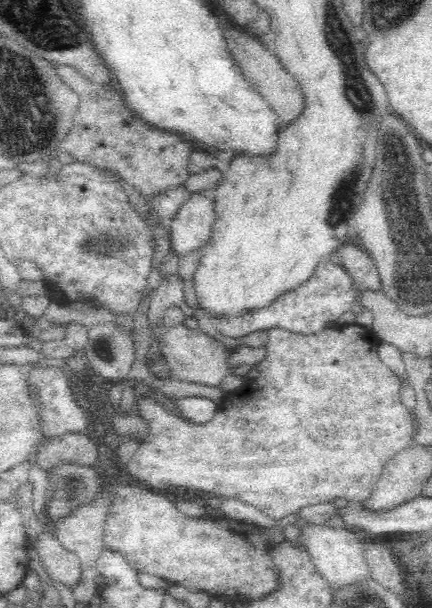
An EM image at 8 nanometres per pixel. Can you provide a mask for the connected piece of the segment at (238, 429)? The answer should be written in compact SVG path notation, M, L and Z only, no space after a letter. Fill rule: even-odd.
M353 323L325 327L321 332L313 333L312 335L296 334L282 329L269 329L267 332L269 342L265 349L265 357L263 361L260 361L260 364L256 365L259 376L254 379L246 378L242 385L246 389L246 393L240 393L240 395L236 396L234 395L234 390L230 390L230 393L224 399L224 403L230 403L230 405L228 407L222 405L216 411L214 417L205 424L197 424L182 417L174 416L162 406L159 406L157 402L150 402L150 398L140 398L139 404L135 406L135 412L149 424L149 433L142 440L138 451L134 453L132 459L126 464L127 471L149 488L166 488L169 485L176 485L176 487L187 487L203 491L206 497L217 496L222 499L236 499L236 501L254 507L259 512L264 513L266 517L274 522L292 515L292 513L296 514L310 505L328 503L334 499L346 499L351 506L360 507L364 505L371 498L372 492L377 488L385 463L393 455L396 455L398 451L414 442L413 435L416 429L413 412L400 403L402 380L380 361L380 357L378 357L379 342L376 341L370 328L360 324ZM348 341L354 341L354 347L358 345L358 347L366 347L370 351L358 351L358 357L352 359L350 357L352 355L350 349L346 349Z

